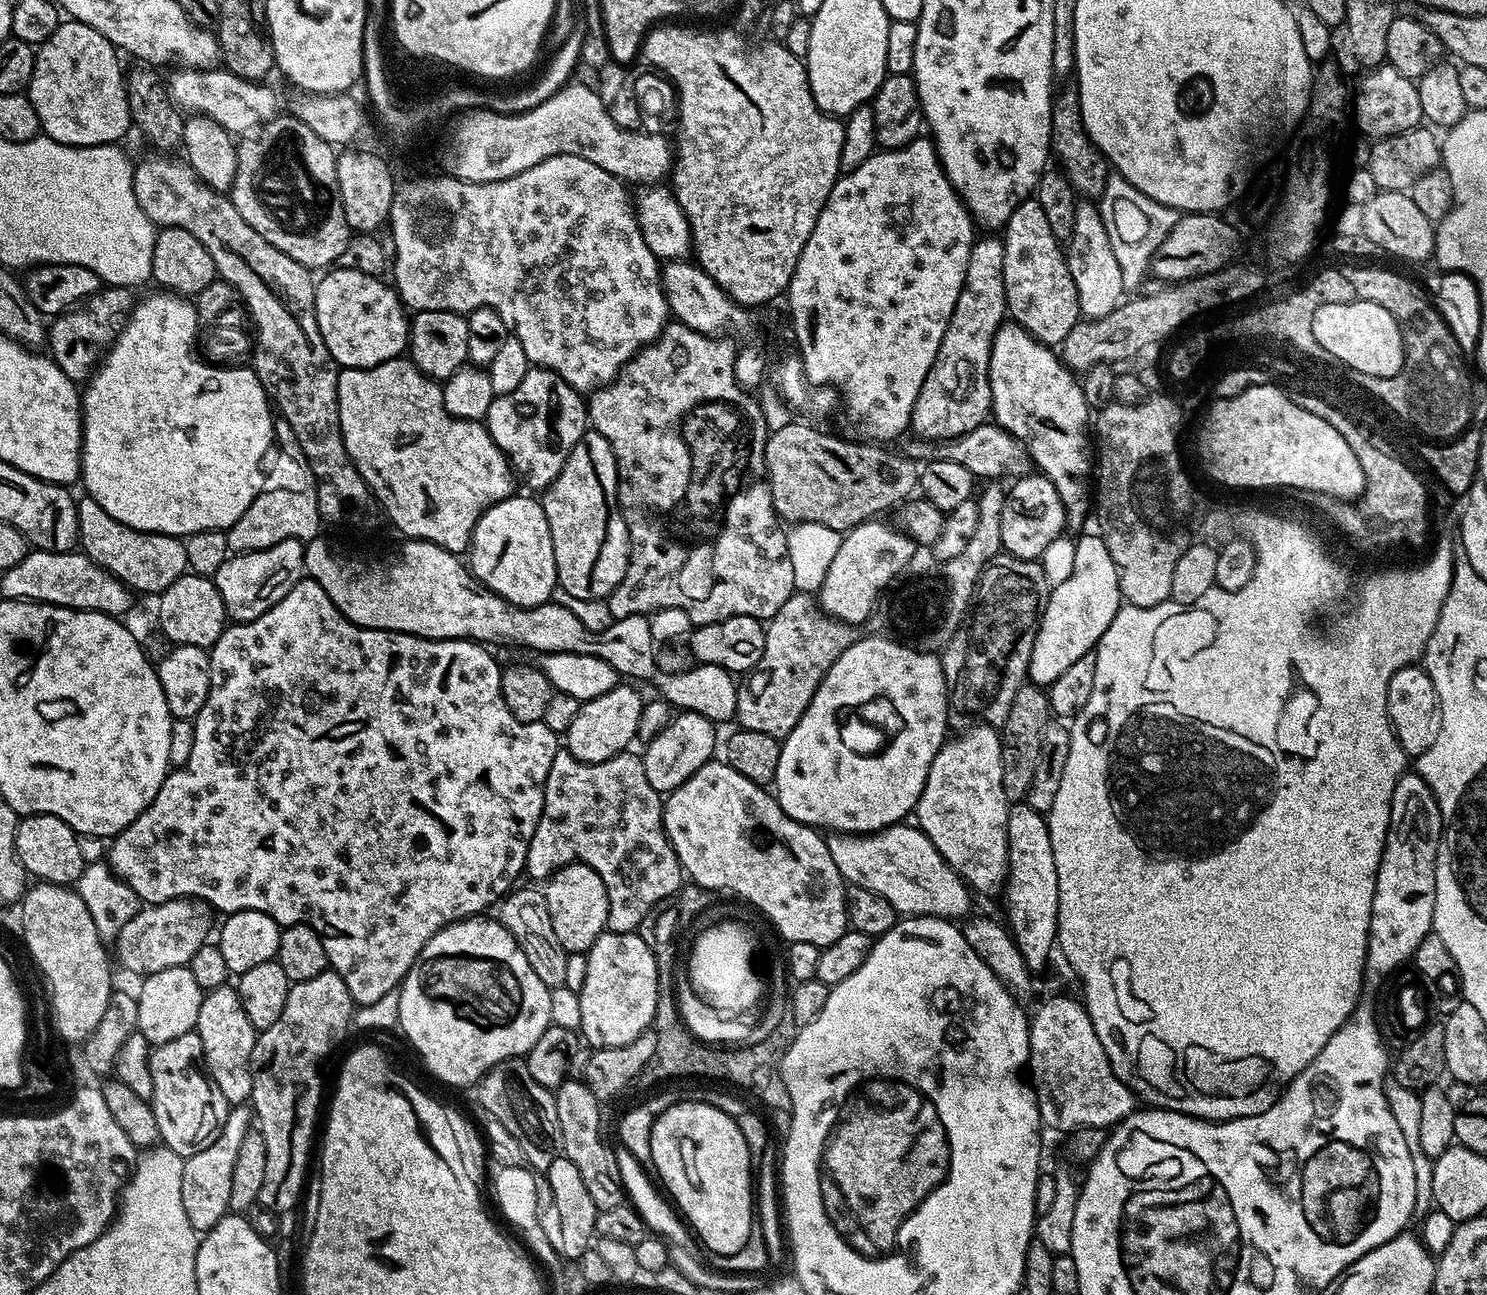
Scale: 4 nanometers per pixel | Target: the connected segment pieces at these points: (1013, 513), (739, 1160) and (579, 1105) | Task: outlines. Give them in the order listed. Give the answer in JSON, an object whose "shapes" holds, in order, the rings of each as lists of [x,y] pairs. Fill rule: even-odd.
{"shapes":[[[[1029,474],[1011,481],[1001,512],[1003,551],[1023,560],[1040,560],[1043,552],[1066,532],[1064,503],[1054,486],[1043,474]]],[[[682,1101],[665,1108],[654,1122],[650,1134],[650,1150],[651,1167],[656,1168],[661,1182],[668,1187],[667,1195],[674,1201],[679,1215],[698,1240],[710,1251],[717,1252],[720,1258],[742,1250],[742,1246],[746,1246],[751,1238],[754,1227],[754,1169],[746,1138],[742,1138],[742,1130],[736,1125],[736,1117],[728,1116],[722,1110],[702,1102]]],[[[580,1078],[564,1080],[554,1089],[554,1095],[558,1106],[558,1126],[562,1126],[562,1155],[574,1162],[578,1174],[582,1174],[582,1182],[586,1182],[586,1190],[596,1211],[610,1210],[625,1203],[626,1193],[613,1145],[608,1145],[600,1133],[602,1101]]]]}

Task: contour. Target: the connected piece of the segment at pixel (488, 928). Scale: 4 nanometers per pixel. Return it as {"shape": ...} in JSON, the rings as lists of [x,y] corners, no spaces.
{"shape":[[[488,918],[457,920],[455,924],[447,924],[445,928],[438,930],[438,934],[434,934],[434,938],[430,938],[430,942],[426,942],[422,954],[412,963],[411,970],[404,975],[404,979],[400,981],[398,989],[400,996],[399,1030],[404,1031],[405,1038],[416,1047],[416,1052],[424,1059],[425,1066],[442,1083],[453,1084],[456,1088],[462,1087],[463,1084],[475,1085],[493,1066],[502,1063],[504,1060],[527,1057],[528,1051],[534,1046],[534,1042],[538,1042],[538,1038],[542,1038],[542,1034],[548,1029],[549,1024],[552,1023],[550,989],[544,985],[542,978],[538,978],[538,974],[534,974],[526,954],[522,954],[518,942],[500,925],[499,919],[484,919]]]}

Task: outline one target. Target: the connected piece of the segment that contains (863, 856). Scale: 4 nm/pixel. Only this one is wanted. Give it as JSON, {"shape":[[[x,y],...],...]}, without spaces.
{"shape":[[[908,822],[891,824],[889,828],[883,828],[882,831],[871,834],[841,835],[839,837],[840,852],[838,848],[832,854],[834,866],[838,866],[838,870],[844,875],[849,885],[874,890],[874,894],[882,894],[882,898],[886,898],[886,902],[894,906],[897,914],[939,916],[953,922],[967,917],[973,911],[971,910],[973,893],[961,880],[960,875],[944,861],[942,854],[938,854],[934,842],[930,842],[926,833],[919,826],[909,824]]]}

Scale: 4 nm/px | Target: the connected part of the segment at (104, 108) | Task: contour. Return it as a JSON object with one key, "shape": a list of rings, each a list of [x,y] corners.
{"shape":[[[71,18],[60,23],[58,30],[54,30],[54,34],[50,34],[50,38],[36,48],[34,74],[26,89],[27,98],[40,119],[40,132],[54,142],[79,148],[123,141],[133,122],[128,105],[126,72],[120,69],[119,58],[117,48],[105,36],[98,34],[98,30]]]}

